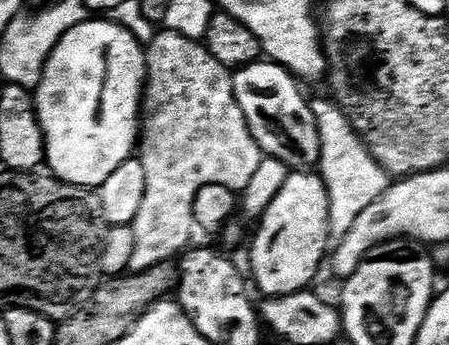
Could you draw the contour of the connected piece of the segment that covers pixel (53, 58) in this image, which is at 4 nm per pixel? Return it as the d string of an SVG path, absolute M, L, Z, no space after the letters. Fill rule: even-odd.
M113 20L81 22L56 44L48 56L44 76L36 91L38 119L46 141L45 165L61 182L97 188L135 153L140 142L140 115L146 84L146 52L132 32Z

